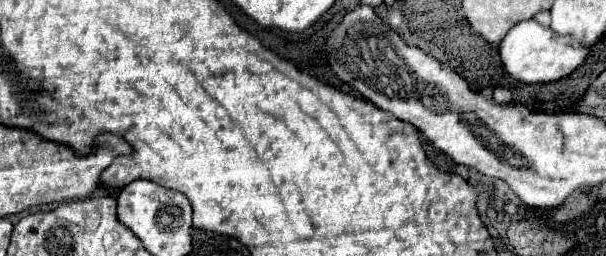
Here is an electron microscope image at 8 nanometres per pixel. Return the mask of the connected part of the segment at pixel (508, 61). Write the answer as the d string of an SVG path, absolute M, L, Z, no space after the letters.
M531 19L517 23L499 43L499 57L505 71L513 79L523 83L559 81L567 77L575 67L579 67L587 55L589 55L589 49L585 49L579 41L573 41L573 37L561 37L553 33L549 27L541 27Z

